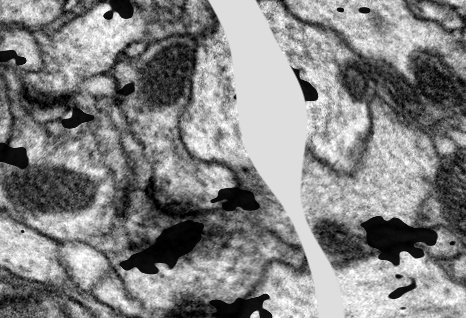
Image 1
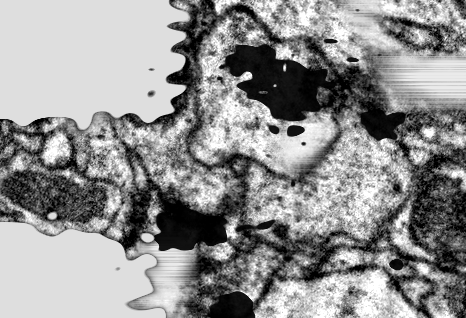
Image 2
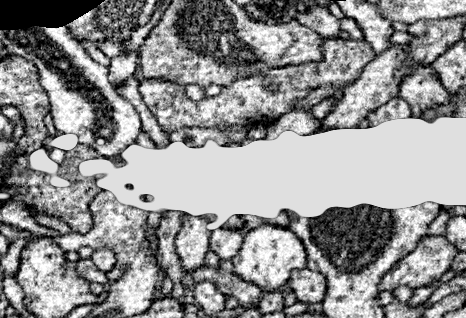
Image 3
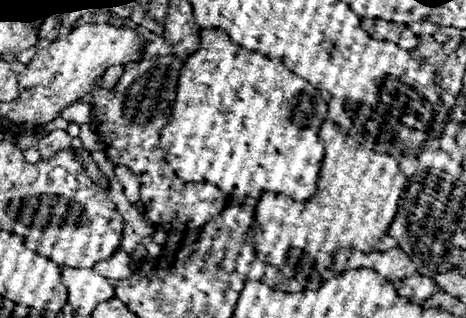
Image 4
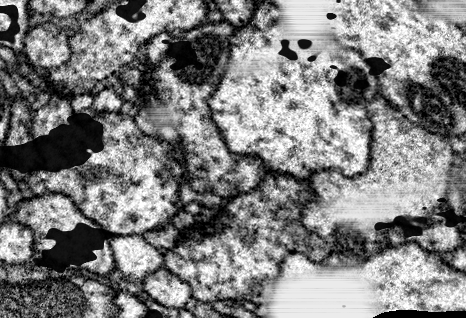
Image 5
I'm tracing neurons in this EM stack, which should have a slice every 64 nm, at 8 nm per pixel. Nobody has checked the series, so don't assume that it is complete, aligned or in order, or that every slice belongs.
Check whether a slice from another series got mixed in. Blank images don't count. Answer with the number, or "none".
3

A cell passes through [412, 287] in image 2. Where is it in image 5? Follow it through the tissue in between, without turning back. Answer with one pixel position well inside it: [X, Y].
[464, 260]

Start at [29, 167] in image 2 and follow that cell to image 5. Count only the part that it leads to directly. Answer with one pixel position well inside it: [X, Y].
[128, 182]

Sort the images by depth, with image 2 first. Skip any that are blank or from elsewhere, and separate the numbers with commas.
2, 1, 4, 5

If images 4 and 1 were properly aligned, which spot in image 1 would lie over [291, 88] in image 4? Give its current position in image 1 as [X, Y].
[345, 62]

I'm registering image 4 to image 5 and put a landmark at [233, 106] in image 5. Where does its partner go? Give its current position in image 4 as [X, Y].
[185, 138]

